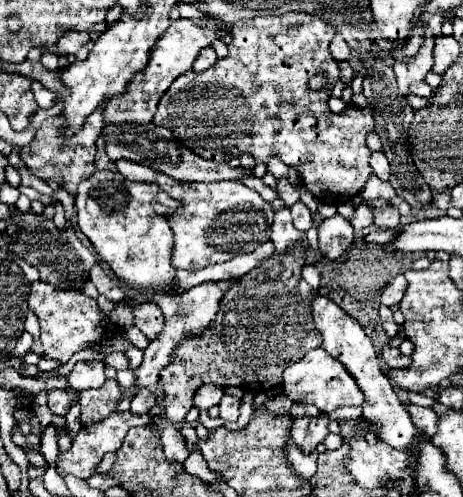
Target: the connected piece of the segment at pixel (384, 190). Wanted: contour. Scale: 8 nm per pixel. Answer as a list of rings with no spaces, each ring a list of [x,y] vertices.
[[[372,174],[372,176],[368,178],[364,190],[360,192],[360,196],[362,196],[364,200],[376,200],[376,198],[386,198],[386,200],[390,200],[390,198],[396,196],[396,192],[394,192],[394,188],[390,186],[390,182],[384,182],[384,180],[380,180],[376,174]]]

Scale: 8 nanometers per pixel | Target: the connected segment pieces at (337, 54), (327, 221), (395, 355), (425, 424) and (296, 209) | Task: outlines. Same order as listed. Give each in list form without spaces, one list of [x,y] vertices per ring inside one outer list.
[[[336,36],[336,38],[330,42],[330,52],[332,52],[332,56],[334,56],[336,60],[348,60],[348,56],[350,56],[350,48],[348,48],[348,44],[346,44],[340,36]]]
[[[336,212],[334,216],[324,218],[318,230],[318,248],[326,258],[336,260],[352,246],[352,238],[354,238],[352,224],[342,214]]]
[[[384,346],[382,356],[384,356],[384,362],[386,362],[388,368],[408,368],[410,366],[410,358],[408,356],[402,356],[398,348]]]
[[[408,404],[408,412],[412,416],[412,422],[414,426],[426,434],[426,436],[434,436],[436,434],[436,422],[438,422],[438,416],[432,408],[422,408],[422,406],[414,406],[414,404]]]
[[[296,202],[290,208],[290,212],[292,212],[292,218],[294,218],[294,226],[298,230],[308,230],[312,226],[312,214],[310,214],[310,210],[302,202]]]

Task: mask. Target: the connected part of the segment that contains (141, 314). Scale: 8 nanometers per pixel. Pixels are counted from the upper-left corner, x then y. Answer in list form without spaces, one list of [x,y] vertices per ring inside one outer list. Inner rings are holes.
[[[144,302],[140,306],[134,306],[134,326],[138,326],[148,338],[156,338],[164,328],[164,314],[158,304]]]

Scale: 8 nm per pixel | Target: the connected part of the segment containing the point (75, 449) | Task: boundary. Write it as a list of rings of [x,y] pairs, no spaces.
[[[126,410],[126,412],[112,412],[108,418],[104,418],[104,420],[98,422],[98,424],[94,424],[92,428],[80,430],[80,432],[76,434],[76,438],[72,440],[72,448],[70,448],[68,452],[60,454],[56,464],[60,466],[60,470],[64,470],[64,472],[68,472],[68,474],[74,474],[74,476],[78,476],[78,478],[82,478],[82,480],[86,480],[86,478],[90,478],[92,468],[102,460],[102,456],[104,456],[106,452],[116,452],[116,450],[120,448],[120,444],[122,444],[126,432],[128,432],[130,428],[134,428],[134,426],[148,426],[152,420],[154,420],[154,416],[148,414],[148,412],[146,412],[146,414],[134,414],[134,412],[130,412],[130,410]]]

